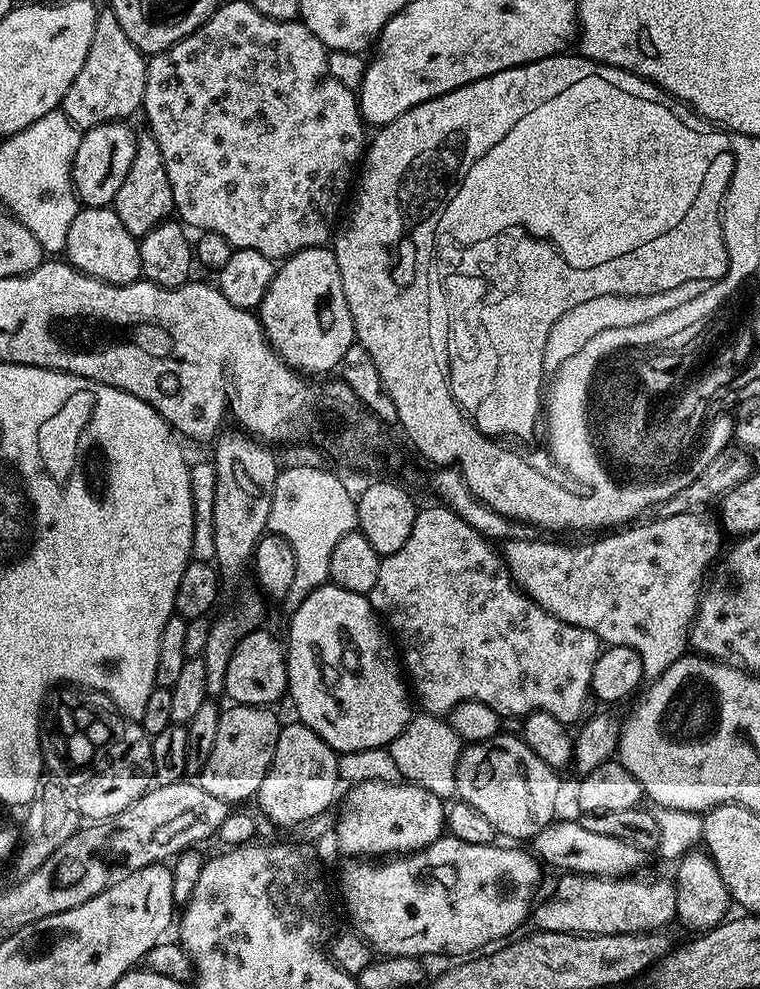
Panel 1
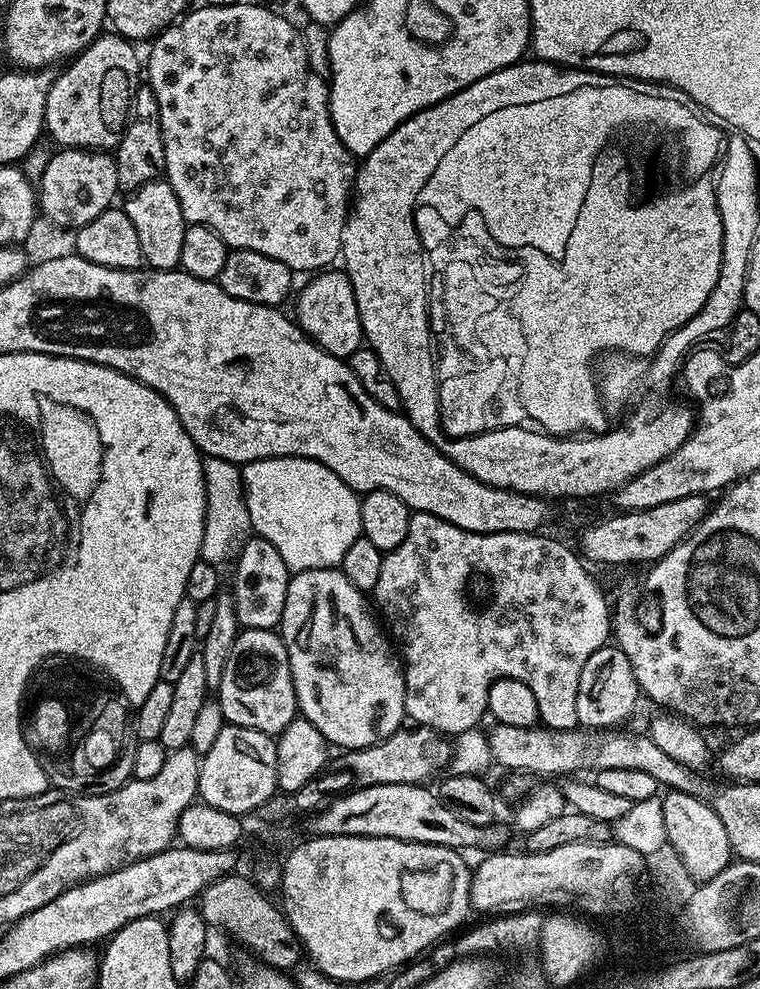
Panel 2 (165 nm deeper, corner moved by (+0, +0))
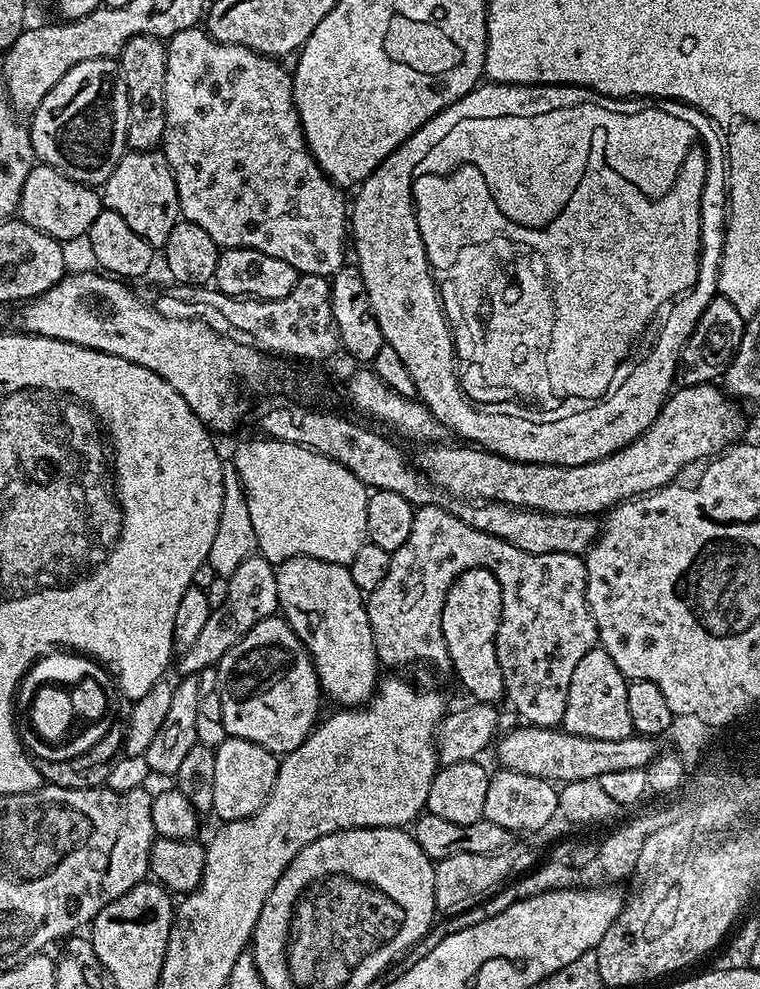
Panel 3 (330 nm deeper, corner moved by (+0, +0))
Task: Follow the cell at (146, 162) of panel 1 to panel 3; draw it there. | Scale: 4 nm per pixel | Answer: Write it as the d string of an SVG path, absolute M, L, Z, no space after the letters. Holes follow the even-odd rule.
M135 36L120 51L120 78L128 91L126 145L134 152L151 152L161 147L166 130L166 44L154 36Z

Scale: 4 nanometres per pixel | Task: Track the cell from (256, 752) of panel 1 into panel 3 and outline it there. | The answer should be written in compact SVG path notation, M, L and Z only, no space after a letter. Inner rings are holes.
M233 736L215 748L216 757L214 758L214 806L212 812L220 815L221 821L241 820L250 814L254 814L266 802L270 790L276 781L276 775L280 769L280 760L277 753L266 750L249 740L243 740Z

